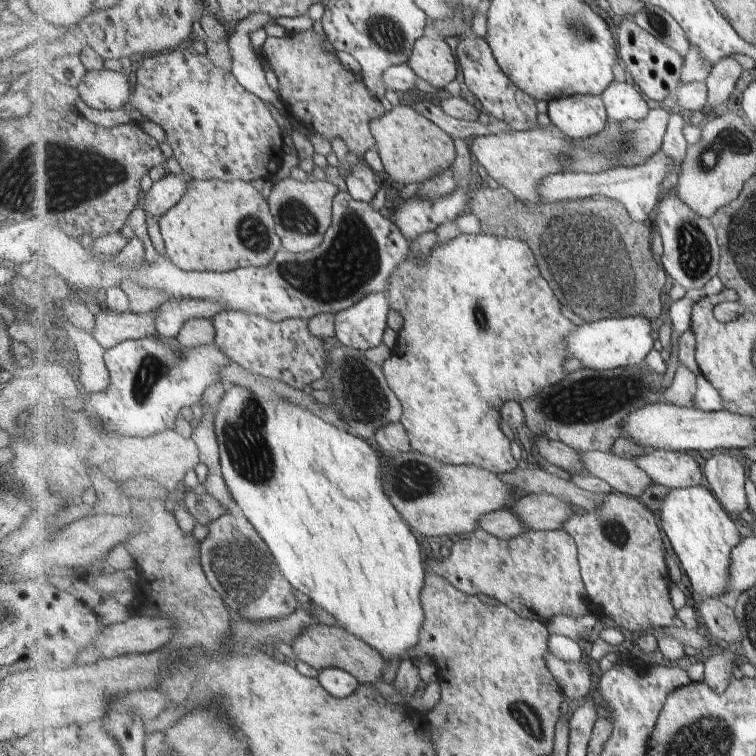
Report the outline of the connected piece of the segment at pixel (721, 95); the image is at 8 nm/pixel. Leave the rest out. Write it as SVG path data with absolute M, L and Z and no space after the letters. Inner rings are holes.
M734 56L725 57L711 66L704 83L707 84L707 103L716 112L723 111L732 103L731 94L737 88L743 70Z

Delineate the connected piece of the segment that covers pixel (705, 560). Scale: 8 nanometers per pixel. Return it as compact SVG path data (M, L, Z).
M710 487L672 489L659 508L661 525L686 571L692 588L703 599L723 599L733 602L736 596L728 592L733 549L743 540L733 518Z

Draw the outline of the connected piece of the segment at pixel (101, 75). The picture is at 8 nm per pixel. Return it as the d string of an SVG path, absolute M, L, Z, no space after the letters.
M124 70L88 71L81 81L80 93L89 107L101 110L129 109L132 100L131 84Z

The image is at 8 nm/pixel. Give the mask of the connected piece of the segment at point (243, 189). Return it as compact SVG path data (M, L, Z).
M190 180L185 196L159 219L167 256L186 271L234 271L266 267L284 244L276 230L269 198L244 180Z

